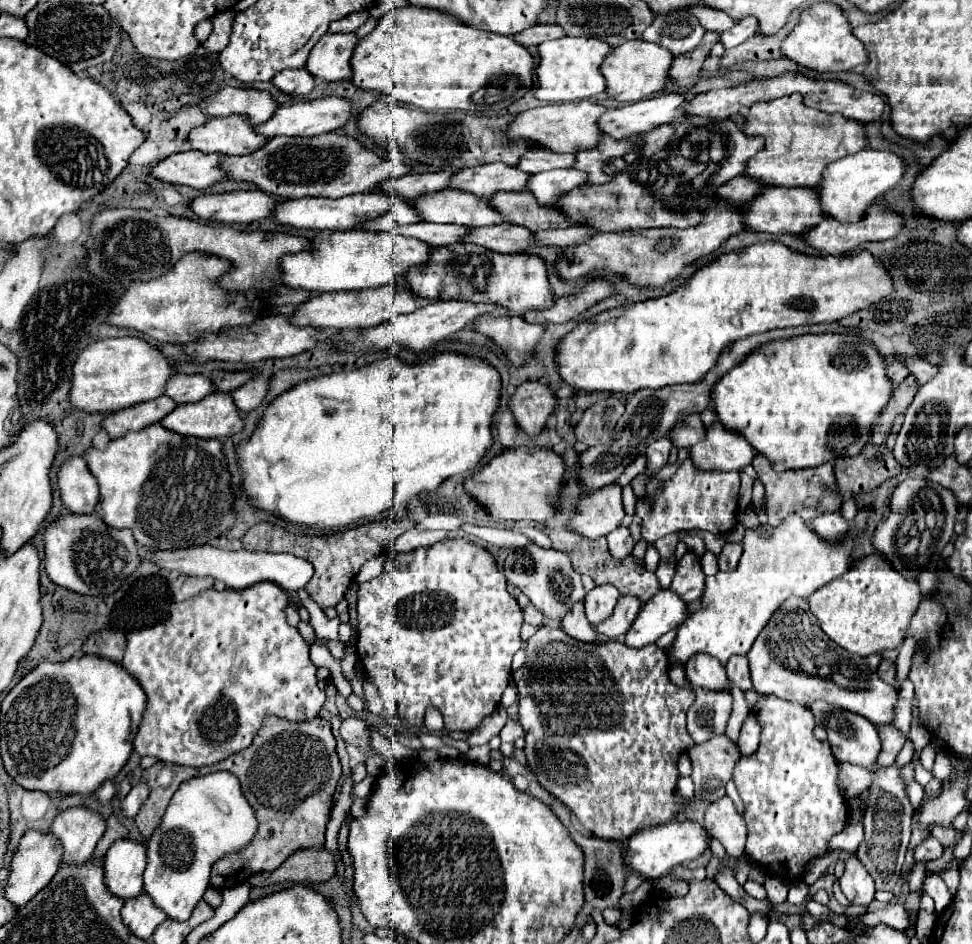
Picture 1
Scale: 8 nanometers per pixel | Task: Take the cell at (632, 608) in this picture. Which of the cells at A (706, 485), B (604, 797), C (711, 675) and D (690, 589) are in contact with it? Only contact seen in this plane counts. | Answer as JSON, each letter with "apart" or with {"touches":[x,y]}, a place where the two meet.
{"A":"apart","B":{"touches":[612,640]},"C":"apart","D":"apart"}

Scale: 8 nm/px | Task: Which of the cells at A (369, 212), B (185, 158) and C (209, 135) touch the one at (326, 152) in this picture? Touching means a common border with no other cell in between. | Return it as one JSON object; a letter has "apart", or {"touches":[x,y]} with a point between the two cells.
{"A":{"touches":[325,197]},"B":{"touches":[220,167]},"C":{"touches":[247,153]}}

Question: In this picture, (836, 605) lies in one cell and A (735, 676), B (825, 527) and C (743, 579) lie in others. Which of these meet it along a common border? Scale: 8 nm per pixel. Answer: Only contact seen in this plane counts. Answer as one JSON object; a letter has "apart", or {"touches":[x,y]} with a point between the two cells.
{"A":"apart","B":"apart","C":{"touches":[830,581]}}

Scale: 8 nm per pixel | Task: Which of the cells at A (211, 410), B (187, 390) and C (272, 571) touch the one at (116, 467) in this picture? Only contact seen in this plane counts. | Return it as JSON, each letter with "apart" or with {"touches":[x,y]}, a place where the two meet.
{"A":{"touches":[187,435]},"B":"apart","C":{"touches":[179,546]}}

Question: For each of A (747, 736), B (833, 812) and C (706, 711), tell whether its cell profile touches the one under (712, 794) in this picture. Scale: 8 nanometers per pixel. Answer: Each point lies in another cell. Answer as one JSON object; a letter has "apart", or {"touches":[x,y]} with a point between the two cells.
{"A":{"touches":[738,750]},"B":{"touches":[734,767]},"C":{"touches":[709,739]}}

